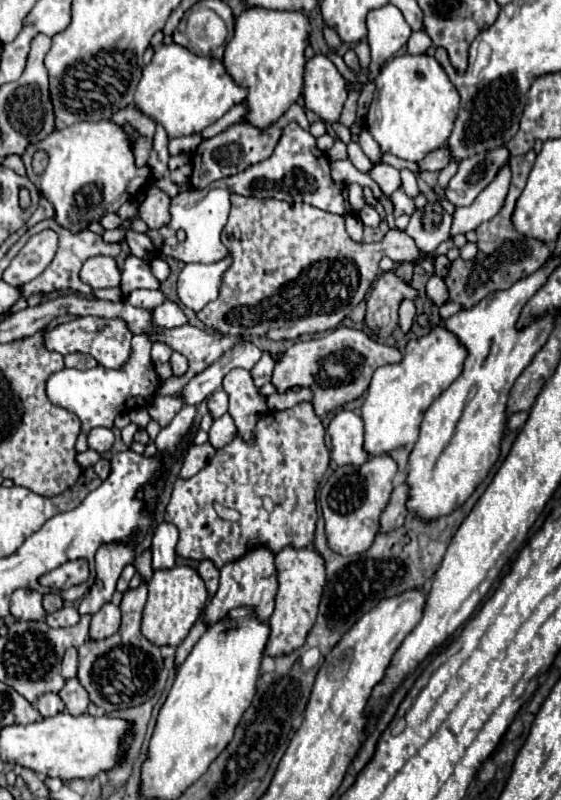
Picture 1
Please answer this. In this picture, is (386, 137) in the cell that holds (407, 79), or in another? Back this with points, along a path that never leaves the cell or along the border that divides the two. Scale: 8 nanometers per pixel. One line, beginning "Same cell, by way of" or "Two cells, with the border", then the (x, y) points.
Same cell, by way of (393, 130)

